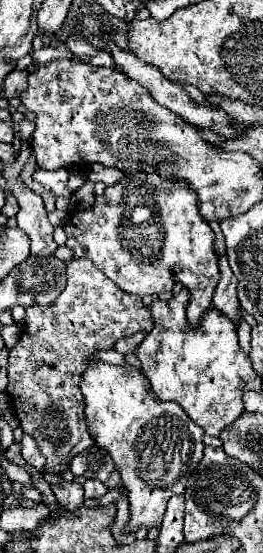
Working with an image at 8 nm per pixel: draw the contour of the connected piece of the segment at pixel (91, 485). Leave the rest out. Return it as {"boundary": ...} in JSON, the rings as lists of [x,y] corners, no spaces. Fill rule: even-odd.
{"boundary":[[[89,479],[83,485],[83,489],[85,489],[85,497],[87,499],[101,499],[109,491],[109,487],[105,487],[105,483],[101,483],[99,479]]]}

